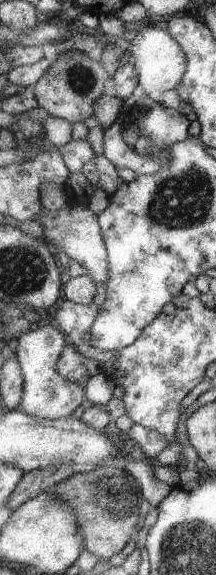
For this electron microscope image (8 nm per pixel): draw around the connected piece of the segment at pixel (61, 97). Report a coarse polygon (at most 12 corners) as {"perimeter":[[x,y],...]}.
{"perimeter":[[67,50],[35,85],[40,106],[75,123],[97,120],[110,69]]}

